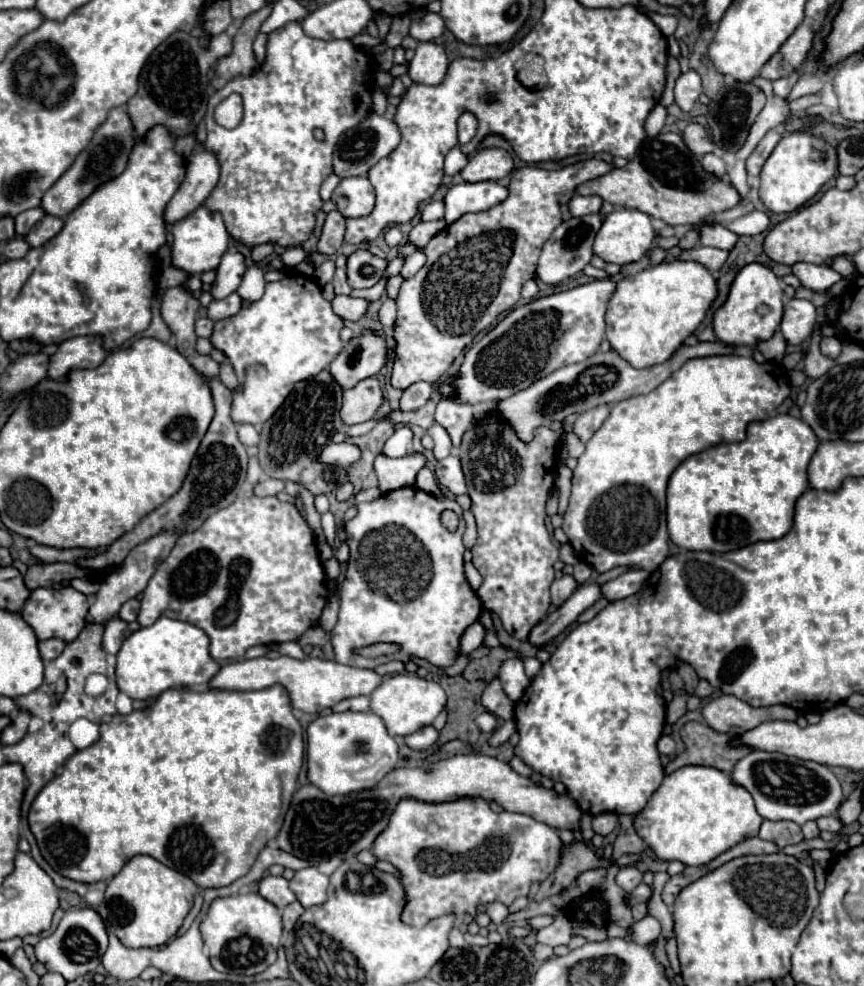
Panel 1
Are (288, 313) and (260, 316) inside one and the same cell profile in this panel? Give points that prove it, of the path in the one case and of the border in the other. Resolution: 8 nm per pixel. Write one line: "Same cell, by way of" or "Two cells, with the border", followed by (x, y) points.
Same cell, by way of (274, 313)

